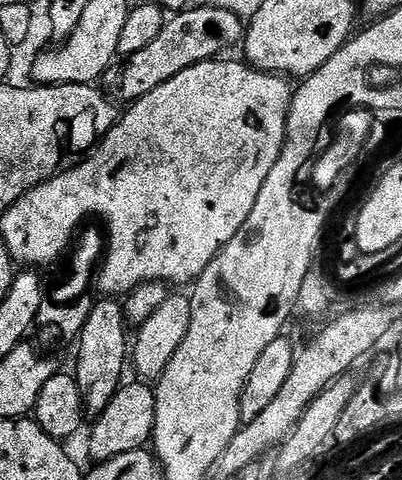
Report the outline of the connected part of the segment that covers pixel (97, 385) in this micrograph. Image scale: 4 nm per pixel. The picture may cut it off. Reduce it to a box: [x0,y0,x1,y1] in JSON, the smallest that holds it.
[72,299,130,420]

